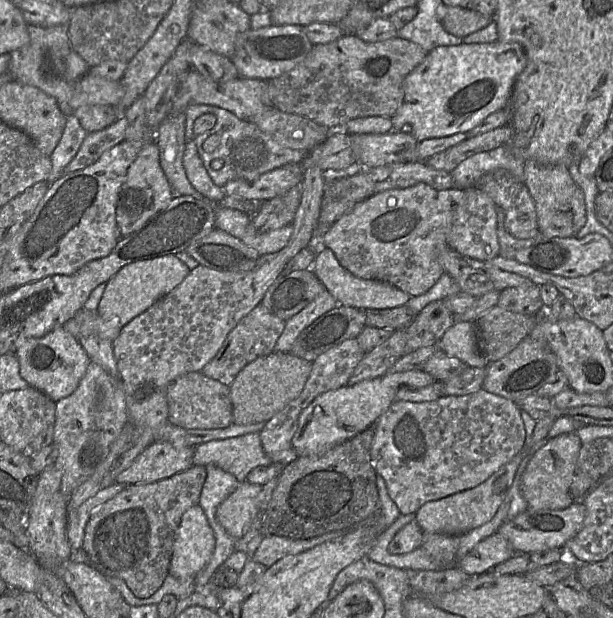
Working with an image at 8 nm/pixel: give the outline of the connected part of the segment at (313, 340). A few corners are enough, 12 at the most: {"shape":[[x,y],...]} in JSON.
{"shape":[[338,304],[299,334],[290,353],[313,362],[359,336],[364,310]]}

